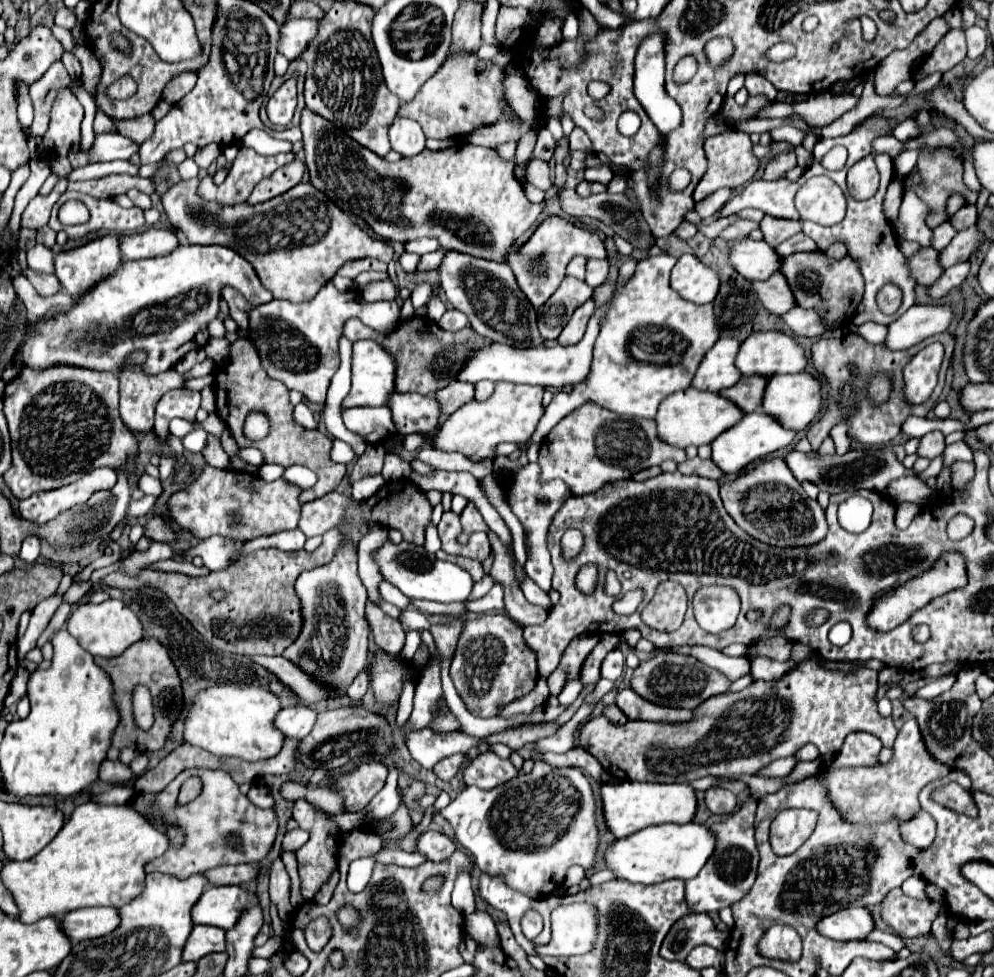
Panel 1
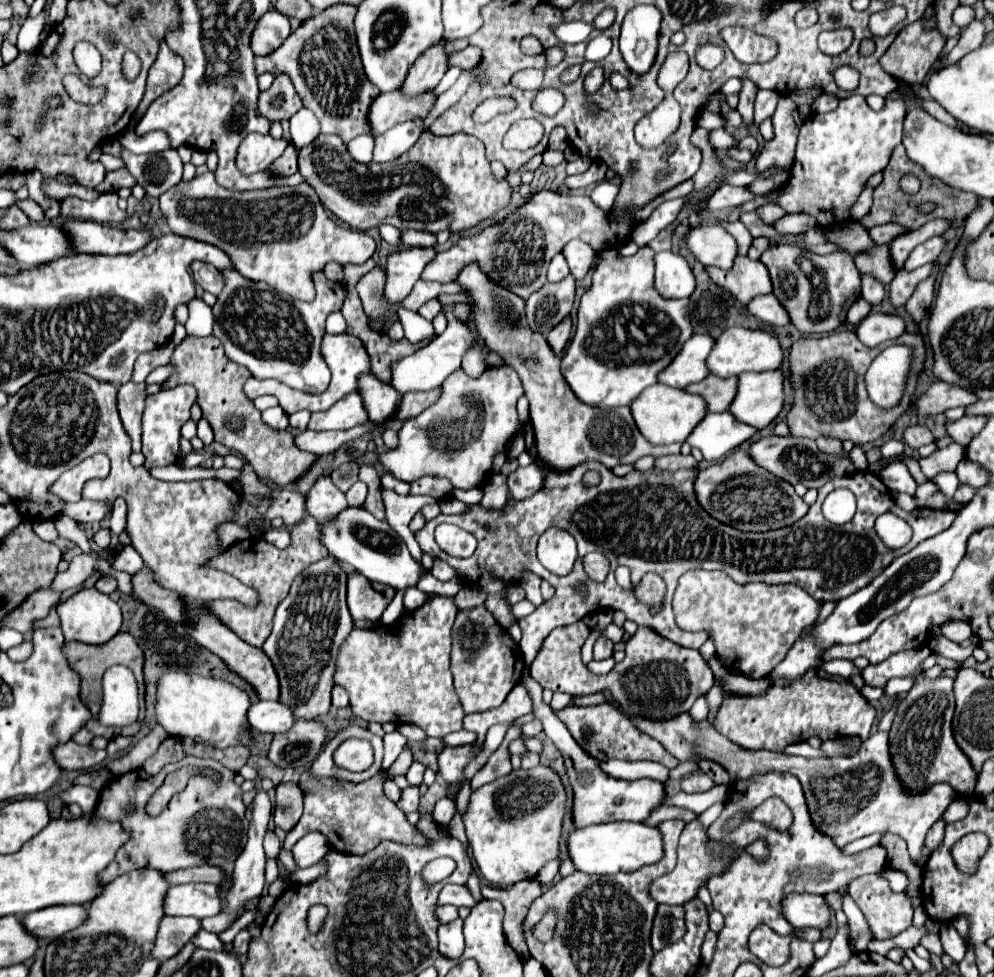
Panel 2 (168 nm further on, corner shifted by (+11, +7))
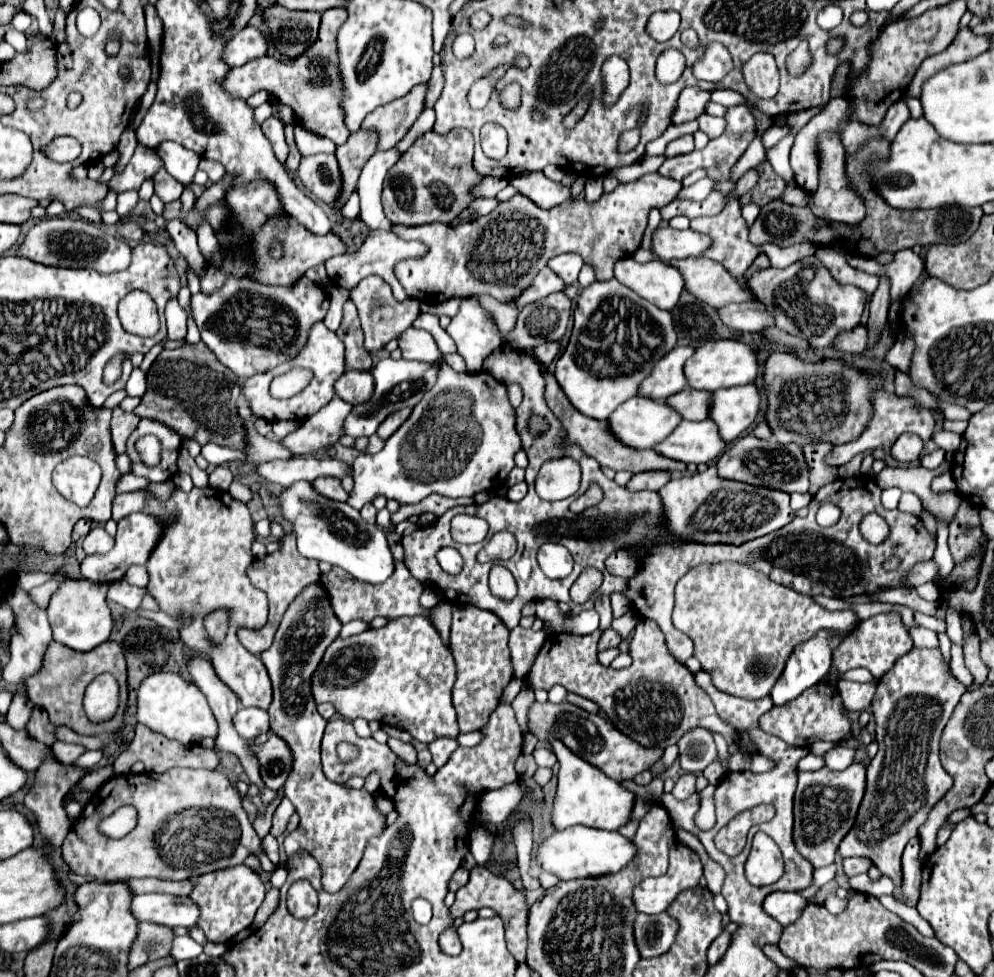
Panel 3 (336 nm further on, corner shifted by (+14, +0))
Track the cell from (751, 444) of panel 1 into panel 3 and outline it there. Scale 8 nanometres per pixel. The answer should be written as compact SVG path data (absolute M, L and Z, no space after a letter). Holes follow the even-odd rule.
M706 419L706 421L682 421L680 427L668 439L664 439L664 443L660 443L660 447L654 447L654 449L660 451L660 455L676 459L676 461L710 463L712 459L716 459L726 449L726 445L728 443L720 437L718 425L712 419Z

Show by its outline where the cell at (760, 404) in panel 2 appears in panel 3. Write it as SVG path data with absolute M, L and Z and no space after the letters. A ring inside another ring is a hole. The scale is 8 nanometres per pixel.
M754 383L728 387L724 391L712 393L710 419L720 427L724 441L732 443L742 437L756 421L760 413L760 391Z

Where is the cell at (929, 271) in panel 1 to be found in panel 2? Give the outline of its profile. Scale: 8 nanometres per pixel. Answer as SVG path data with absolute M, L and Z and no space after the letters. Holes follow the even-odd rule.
M873 246L865 252L855 254L853 260L859 272L867 272L869 276L875 276L883 284L889 284L895 276L895 268L889 256L889 246Z

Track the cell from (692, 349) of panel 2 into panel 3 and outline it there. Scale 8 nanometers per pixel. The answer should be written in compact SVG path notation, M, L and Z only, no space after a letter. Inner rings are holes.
M694 347L672 349L664 359L660 359L660 363L656 363L648 379L644 379L644 385L640 385L640 395L656 401L666 401L670 395L682 391L688 385L688 379L684 375L684 363L694 353Z

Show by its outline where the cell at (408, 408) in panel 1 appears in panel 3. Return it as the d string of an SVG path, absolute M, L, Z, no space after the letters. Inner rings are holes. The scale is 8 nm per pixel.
M346 371L336 383L336 395L352 405L360 405L372 399L374 395L374 379L372 373L362 371Z

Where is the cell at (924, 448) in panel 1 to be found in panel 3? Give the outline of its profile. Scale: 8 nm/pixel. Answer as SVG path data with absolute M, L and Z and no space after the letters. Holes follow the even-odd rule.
M904 433L896 439L896 443L892 445L892 457L896 461L918 461L920 453L922 453L922 439L914 433Z

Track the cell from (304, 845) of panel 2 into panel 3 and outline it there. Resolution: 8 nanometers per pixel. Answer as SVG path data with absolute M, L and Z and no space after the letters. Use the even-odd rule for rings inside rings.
M172 767L170 771L164 771L164 773L140 773L140 775L130 775L130 773L126 773L126 775L114 775L108 783L104 783L104 785L100 787L100 795L98 795L98 791L92 795L92 799L90 799L90 803L84 807L84 811L82 811L78 823L72 825L68 837L66 837L64 843L62 843L62 855L64 855L64 861L70 865L70 869L72 869L76 875L92 877L96 883L116 883L116 881L124 881L124 879L130 879L130 877L156 877L156 879L172 879L172 881L194 879L194 877L200 877L200 875L204 875L204 873L212 873L212 871L226 869L226 867L236 867L236 865L240 865L240 863L248 857L248 853L256 853L256 855L260 857L262 869L264 869L266 873L272 873L274 869L278 867L278 865L274 867L274 863L272 863L266 855L262 855L262 853L258 851L258 835L256 835L256 831L254 831L254 827L252 827L252 823L250 823L246 811L242 809L240 795L238 795L236 787L228 781L228 777L222 775L220 771L188 769L188 767ZM122 805L134 805L134 807L138 809L138 825L136 825L136 829L134 829L132 833L128 833L124 839L110 839L110 837L106 837L106 835L102 835L102 833L98 831L98 821L100 821L100 817L112 815L112 813L114 813L118 807L122 807Z

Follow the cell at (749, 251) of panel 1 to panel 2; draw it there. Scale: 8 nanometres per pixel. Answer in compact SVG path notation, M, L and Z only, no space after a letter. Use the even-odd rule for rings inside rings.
M699 226L685 234L687 250L703 264L717 268L731 268L737 256L735 238L721 226Z

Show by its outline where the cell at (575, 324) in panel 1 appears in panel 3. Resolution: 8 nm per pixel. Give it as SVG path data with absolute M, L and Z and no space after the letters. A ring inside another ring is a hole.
M550 341L550 343L544 343L540 347L534 349L534 357L544 363L544 365L550 365L554 361L554 357L558 355L558 349L560 349L560 343L558 341Z

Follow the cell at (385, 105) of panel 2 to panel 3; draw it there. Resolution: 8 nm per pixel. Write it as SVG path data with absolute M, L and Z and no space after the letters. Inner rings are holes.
M358 129L356 133L350 135L350 139L336 149L336 157L340 163L342 171L342 197L340 197L340 207L346 203L350 193L356 187L356 181L360 177L360 171L364 163L370 159L370 155L376 153L378 145L378 133L372 129Z

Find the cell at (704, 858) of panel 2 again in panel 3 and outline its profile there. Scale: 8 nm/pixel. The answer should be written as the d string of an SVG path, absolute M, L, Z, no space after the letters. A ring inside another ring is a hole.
M674 843L670 847L670 867L668 867L668 873L662 875L662 877L650 877L650 879L644 879L636 891L634 891L634 903L636 903L636 909L640 913L662 913L666 911L674 901L676 897L686 891L686 889L694 889L698 885L702 877L702 861L698 859L698 853L692 851L690 847L682 845L682 843Z

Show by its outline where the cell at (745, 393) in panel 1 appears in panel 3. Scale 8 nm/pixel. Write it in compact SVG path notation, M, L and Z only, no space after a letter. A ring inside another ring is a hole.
M686 387L684 391L680 391L680 393L672 395L670 399L666 399L666 403L668 403L670 407L674 407L676 411L680 411L680 415L682 415L684 419L702 421L702 419L708 419L708 415L710 415L712 393Z

